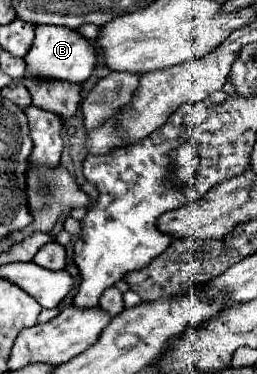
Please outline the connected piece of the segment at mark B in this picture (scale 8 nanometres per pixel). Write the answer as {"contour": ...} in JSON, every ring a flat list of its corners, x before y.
{"contour":[[37,26,35,28,35,40,25,56,27,74,31,76,43,76,43,78,57,78,57,80,69,80,83,84,97,64,97,46,81,36,77,30,67,26]]}

